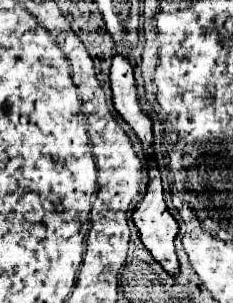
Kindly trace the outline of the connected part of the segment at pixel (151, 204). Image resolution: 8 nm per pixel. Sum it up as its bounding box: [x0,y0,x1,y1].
[132,165,180,277]

